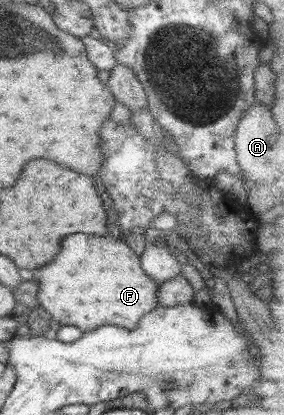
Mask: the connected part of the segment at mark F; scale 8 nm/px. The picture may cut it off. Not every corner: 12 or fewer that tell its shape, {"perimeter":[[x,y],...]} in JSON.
{"perimeter":[[73,233],[39,269],[59,325],[133,329],[155,280],[121,241]]}

